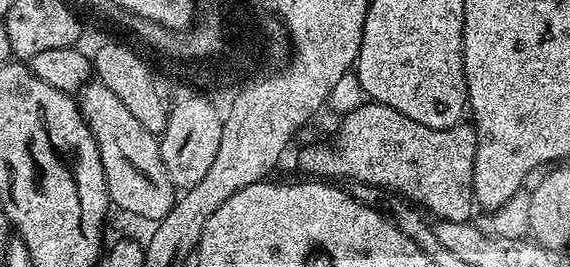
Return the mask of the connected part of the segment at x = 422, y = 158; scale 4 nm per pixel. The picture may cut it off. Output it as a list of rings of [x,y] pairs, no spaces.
[[[363,102],[356,108],[354,112],[346,112],[340,117],[341,129],[337,132],[333,144],[327,146],[325,144],[313,144],[302,150],[297,156],[297,164],[306,172],[309,178],[329,178],[325,176],[334,176],[334,181],[348,182],[350,180],[358,180],[359,182],[367,182],[376,188],[384,188],[386,192],[394,193],[404,198],[408,203],[424,210],[430,217],[437,220],[446,220],[447,222],[466,223],[470,219],[469,216],[475,212],[475,201],[473,198],[473,171],[475,170],[475,150],[477,149],[477,129],[472,123],[462,122],[456,124],[454,128],[428,128],[419,122],[415,122],[415,118],[407,118],[407,114],[399,114],[399,110],[391,110],[391,106],[379,104],[376,102]]]

